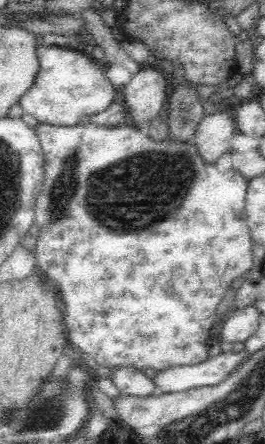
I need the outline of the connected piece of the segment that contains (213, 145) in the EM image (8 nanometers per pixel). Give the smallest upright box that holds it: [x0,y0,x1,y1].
[192,110,235,163]

